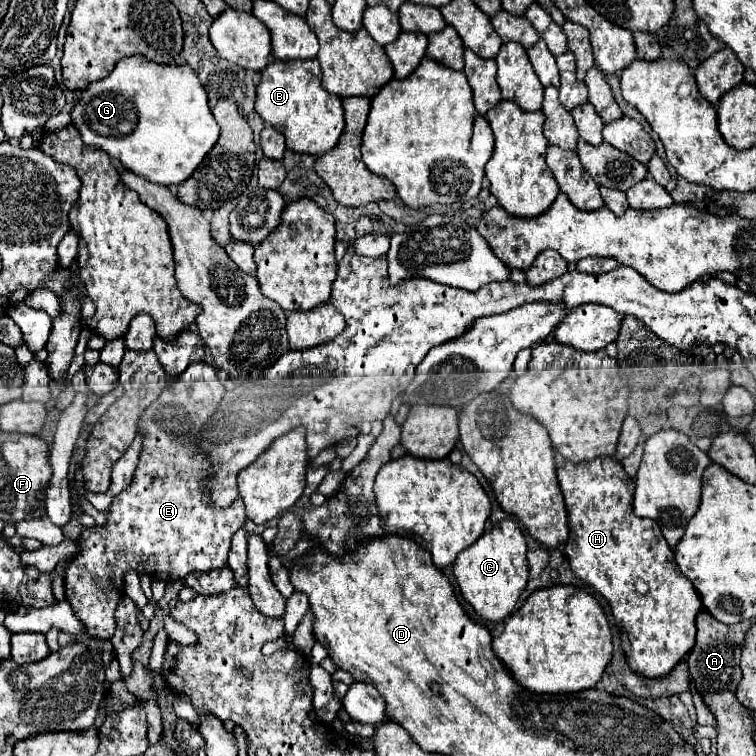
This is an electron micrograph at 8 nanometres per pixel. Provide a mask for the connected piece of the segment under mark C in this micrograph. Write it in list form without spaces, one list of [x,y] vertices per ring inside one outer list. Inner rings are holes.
[[[511,518],[493,524],[473,546],[463,550],[453,564],[453,574],[463,598],[471,604],[479,618],[489,622],[505,620],[513,610],[527,586],[527,544],[519,524]]]

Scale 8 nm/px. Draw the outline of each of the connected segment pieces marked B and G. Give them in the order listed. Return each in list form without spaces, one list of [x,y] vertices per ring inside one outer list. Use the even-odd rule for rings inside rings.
[[[273,60],[261,72],[261,82],[257,86],[255,112],[285,136],[285,144],[293,152],[321,156],[329,152],[343,128],[343,108],[341,98],[323,90],[321,86],[321,66],[319,60]]]
[[[141,54],[119,60],[107,78],[91,82],[71,108],[71,124],[79,130],[87,148],[103,150],[125,170],[163,186],[187,180],[219,138],[219,126],[207,106],[207,92],[195,70],[187,64],[157,64]]]

